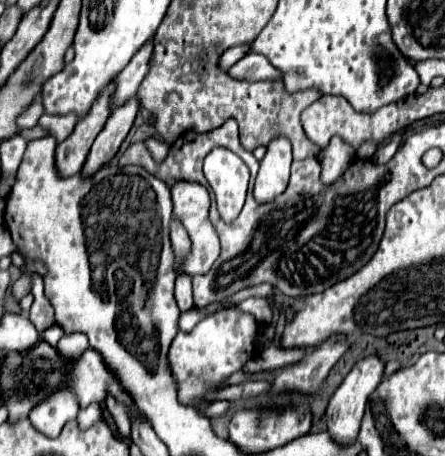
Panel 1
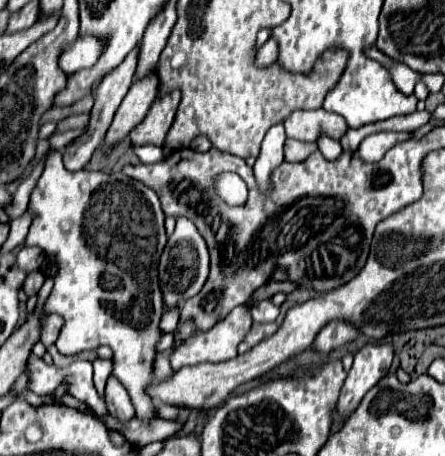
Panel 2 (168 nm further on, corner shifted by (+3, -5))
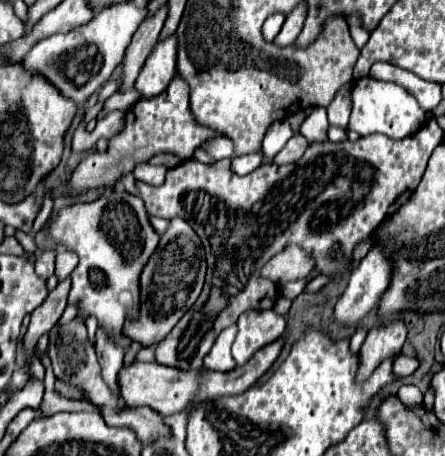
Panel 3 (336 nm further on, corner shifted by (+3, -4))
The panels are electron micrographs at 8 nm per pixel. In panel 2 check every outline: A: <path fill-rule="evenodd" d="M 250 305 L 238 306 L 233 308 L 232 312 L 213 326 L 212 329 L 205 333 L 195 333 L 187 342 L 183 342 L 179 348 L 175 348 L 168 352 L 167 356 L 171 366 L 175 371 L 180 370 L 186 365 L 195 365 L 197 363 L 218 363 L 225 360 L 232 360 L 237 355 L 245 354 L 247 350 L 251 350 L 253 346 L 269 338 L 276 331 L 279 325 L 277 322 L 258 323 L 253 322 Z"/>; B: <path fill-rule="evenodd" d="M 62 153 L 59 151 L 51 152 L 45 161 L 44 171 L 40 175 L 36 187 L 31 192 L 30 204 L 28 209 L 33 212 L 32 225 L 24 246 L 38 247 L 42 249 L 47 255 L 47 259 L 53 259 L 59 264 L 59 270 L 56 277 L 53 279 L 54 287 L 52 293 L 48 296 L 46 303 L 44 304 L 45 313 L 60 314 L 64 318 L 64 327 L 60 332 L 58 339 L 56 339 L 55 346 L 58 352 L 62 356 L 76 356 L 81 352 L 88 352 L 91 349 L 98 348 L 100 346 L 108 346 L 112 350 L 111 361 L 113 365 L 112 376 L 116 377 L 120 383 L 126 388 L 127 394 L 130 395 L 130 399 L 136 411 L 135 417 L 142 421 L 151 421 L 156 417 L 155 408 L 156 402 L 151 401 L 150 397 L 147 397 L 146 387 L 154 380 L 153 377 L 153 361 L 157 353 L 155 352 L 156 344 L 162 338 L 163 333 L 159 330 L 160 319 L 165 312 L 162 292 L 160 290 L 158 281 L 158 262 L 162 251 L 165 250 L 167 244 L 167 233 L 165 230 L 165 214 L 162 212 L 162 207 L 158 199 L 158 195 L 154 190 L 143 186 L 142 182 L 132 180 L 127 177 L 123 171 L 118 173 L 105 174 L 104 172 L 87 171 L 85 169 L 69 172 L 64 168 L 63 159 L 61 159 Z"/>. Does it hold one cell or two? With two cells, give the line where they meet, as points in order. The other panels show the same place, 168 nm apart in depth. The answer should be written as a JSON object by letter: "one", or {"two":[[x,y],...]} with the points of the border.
{"A":{"two":[[253,322],[236,348],[238,354]]},"B":"one"}

